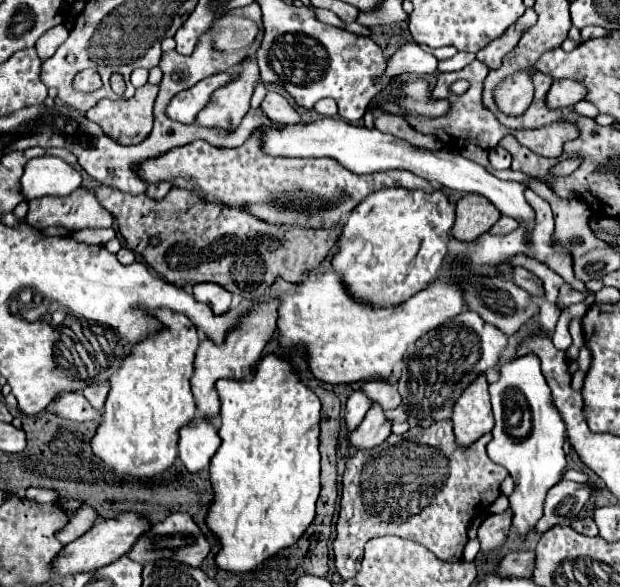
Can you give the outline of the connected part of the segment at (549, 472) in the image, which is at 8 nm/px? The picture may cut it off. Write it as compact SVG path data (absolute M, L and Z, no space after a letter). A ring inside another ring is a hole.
M523 356L503 364L501 378L495 384L489 384L491 404L495 414L493 440L487 444L487 454L493 462L505 466L515 480L515 490L509 496L513 510L513 526L525 536L533 530L535 522L543 512L543 500L551 486L555 486L565 474L565 424L551 404L547 382L541 374L541 364L537 356ZM507 426L531 426L529 436L511 438Z

